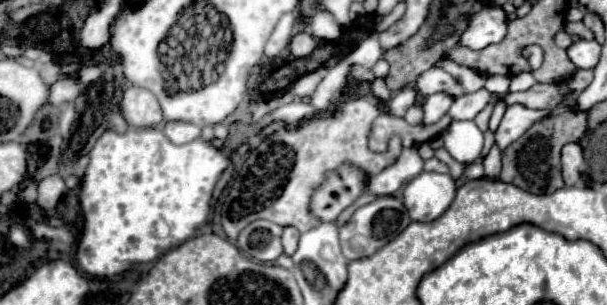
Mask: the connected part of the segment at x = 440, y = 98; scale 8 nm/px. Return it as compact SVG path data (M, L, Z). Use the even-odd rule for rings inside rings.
M431 94L431 96L425 96L421 126L431 126L431 124L439 122L447 114L451 102L453 102L453 98L447 96L447 94Z

